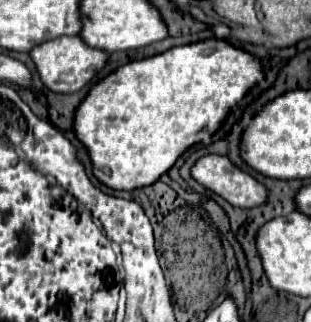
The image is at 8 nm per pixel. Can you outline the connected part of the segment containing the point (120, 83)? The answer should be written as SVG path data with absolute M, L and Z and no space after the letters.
M207 38L163 54L129 62L97 82L75 114L77 138L87 146L93 174L113 190L135 190L157 182L193 144L211 140L239 100L265 80L261 60L227 40Z

